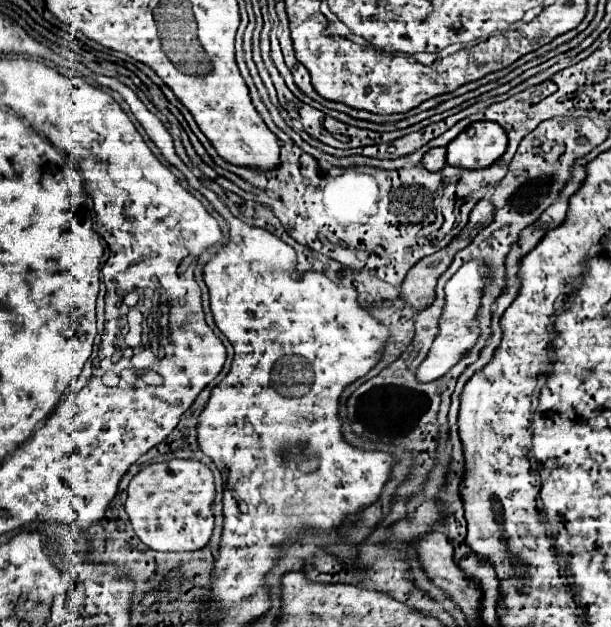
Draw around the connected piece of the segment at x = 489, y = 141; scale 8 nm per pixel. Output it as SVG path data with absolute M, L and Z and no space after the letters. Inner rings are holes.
M478 121L478 123L474 123L472 129L462 131L456 139L452 139L448 143L446 161L448 161L448 165L456 165L456 167L464 167L464 169L482 169L482 167L492 165L506 151L506 145L508 145L506 131L498 123Z

